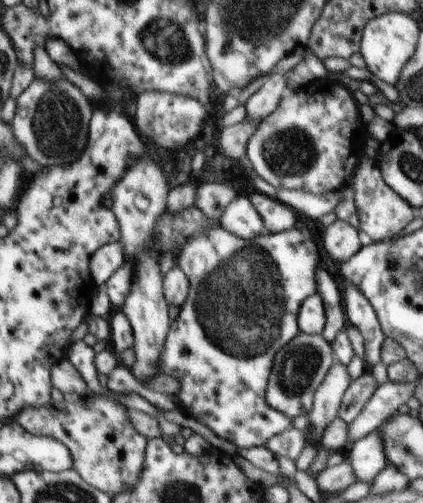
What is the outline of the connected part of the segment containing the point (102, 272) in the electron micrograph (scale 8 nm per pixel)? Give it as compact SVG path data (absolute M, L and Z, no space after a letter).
M120 242L103 245L90 258L89 268L96 287L104 287L110 276L125 262L125 253Z

